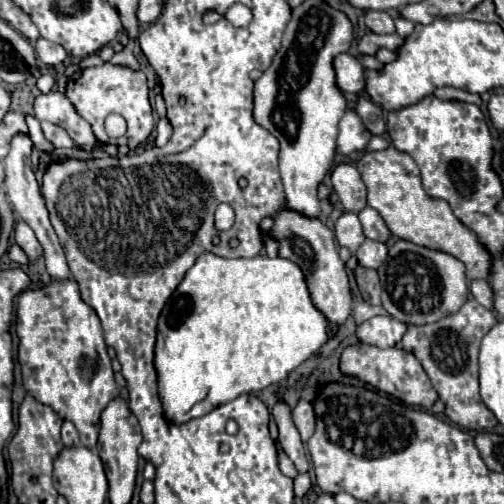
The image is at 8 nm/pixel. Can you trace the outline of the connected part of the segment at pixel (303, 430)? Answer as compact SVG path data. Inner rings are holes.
M299 400L297 406L293 408L293 422L301 434L301 440L307 442L315 430L315 414L313 414L313 406L305 400Z

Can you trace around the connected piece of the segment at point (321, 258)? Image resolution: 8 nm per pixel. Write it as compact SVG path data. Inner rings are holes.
M281 208L273 216L273 222L275 224L269 234L279 242L279 256L299 264L299 268L307 276L309 292L315 306L327 316L333 326L343 324L351 314L351 290L345 274L345 262L337 254L333 232L319 218L303 216L301 212L295 212L291 208Z

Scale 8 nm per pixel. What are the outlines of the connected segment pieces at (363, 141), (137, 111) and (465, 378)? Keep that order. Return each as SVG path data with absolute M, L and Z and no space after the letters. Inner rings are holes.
M347 110L345 116L339 122L337 152L345 154L345 156L351 154L351 152L361 152L361 150L365 150L369 140L371 140L371 134L363 126L361 118L353 110Z
M105 62L95 68L77 70L69 78L65 94L71 100L71 104L75 106L75 110L91 124L95 136L103 144L127 144L129 148L135 148L149 138L149 134L155 126L149 96L147 96L149 94L147 76L141 70L133 70L129 66L117 66L111 62ZM111 112L117 112L127 120L127 134L123 138L109 138L103 128L103 122Z
M467 300L459 312L437 320L435 324L411 324L401 340L405 352L413 352L431 378L433 388L445 402L445 414L469 430L489 430L497 424L495 414L481 402L477 378L477 354L481 338L497 324L495 312L483 308L477 300Z

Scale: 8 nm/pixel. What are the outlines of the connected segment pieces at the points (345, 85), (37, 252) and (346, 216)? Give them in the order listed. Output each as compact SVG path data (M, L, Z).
M339 54L333 60L333 68L335 68L335 78L337 78L337 88L341 92L361 92L365 86L365 78L363 78L363 66L359 64L359 60L351 54Z
M19 220L15 226L15 242L25 250L25 254L35 260L43 254L43 248L35 236L35 232L29 228L29 224L25 220Z
M343 212L341 218L335 222L335 236L337 236L337 242L341 246L345 246L351 252L355 252L363 244L363 240L365 240L357 214Z

